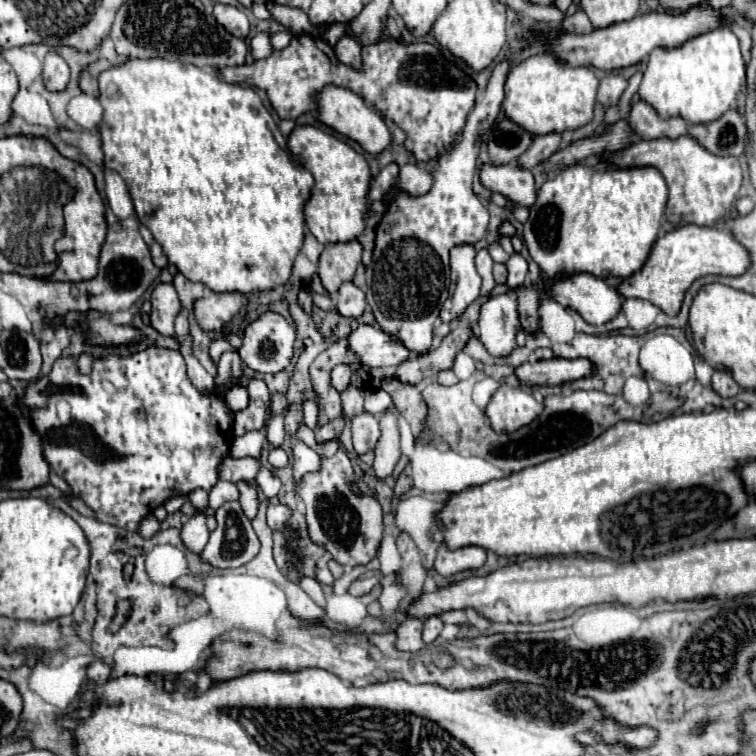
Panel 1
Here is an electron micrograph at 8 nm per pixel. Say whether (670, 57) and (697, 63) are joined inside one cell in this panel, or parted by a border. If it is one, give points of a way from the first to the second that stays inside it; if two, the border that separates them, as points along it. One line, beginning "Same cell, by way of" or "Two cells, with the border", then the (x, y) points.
Same cell, by way of (684, 62)

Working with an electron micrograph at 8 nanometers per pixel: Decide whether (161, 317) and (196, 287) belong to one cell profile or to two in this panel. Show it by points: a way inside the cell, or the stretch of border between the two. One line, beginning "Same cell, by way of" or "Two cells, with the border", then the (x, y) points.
Two cells, with the border (173, 283), (178, 292), (178, 296), (180, 297), (180, 302), (182, 303), (182, 310), (179, 313), (180, 317)

